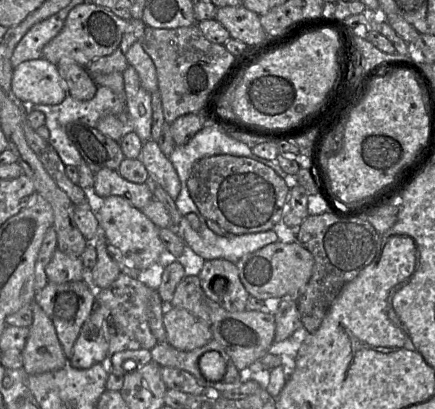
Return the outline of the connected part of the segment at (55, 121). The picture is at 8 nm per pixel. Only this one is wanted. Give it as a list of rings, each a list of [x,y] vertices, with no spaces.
[[[98,86],[95,96],[90,100],[78,100],[70,95],[67,95],[65,99],[56,105],[46,104],[29,104],[26,105],[31,111],[41,111],[45,115],[45,126],[48,128],[50,137],[48,139],[49,145],[51,145],[61,160],[67,165],[78,165],[84,161],[79,150],[69,137],[69,127],[75,122],[86,123],[92,127],[97,126],[97,122],[105,115],[113,114],[120,115],[125,112],[125,102],[116,96],[111,89],[105,86]]]

